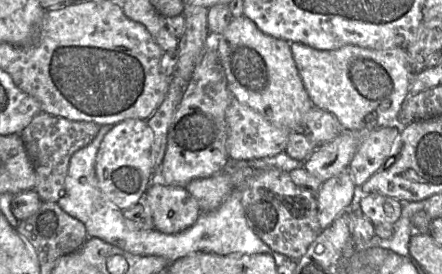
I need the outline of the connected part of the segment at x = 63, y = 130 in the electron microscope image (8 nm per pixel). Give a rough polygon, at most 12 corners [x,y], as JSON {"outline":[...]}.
{"outline":[[40,112],[20,136],[42,202],[57,202],[71,156],[101,126]]}

